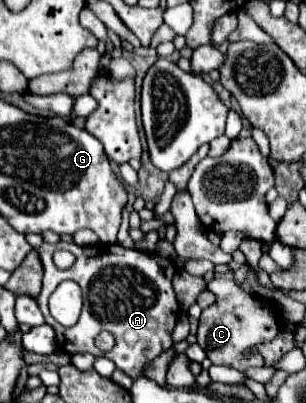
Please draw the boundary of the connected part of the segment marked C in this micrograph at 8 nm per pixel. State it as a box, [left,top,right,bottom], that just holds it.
[197,277,281,371]

